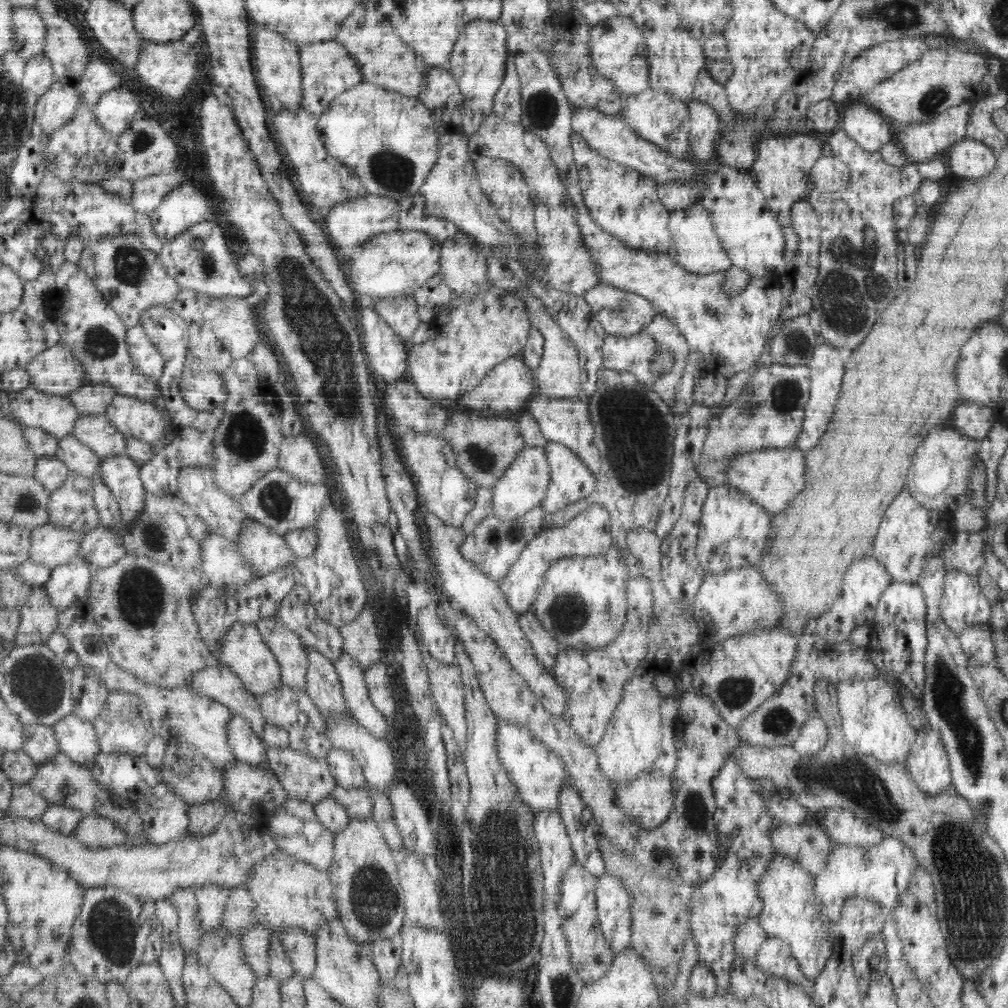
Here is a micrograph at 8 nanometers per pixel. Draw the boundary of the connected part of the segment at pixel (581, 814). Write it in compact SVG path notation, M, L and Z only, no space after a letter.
M569 780L560 792L559 800L558 813L574 850L576 864L595 877L602 876L606 871L598 841L598 836L604 834L602 827L594 819L592 810L584 803Z

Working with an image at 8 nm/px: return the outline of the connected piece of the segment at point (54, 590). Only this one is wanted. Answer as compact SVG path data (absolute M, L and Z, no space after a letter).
M77 554L66 565L57 566L44 589L57 610L66 610L78 602L87 602L88 585L95 567Z

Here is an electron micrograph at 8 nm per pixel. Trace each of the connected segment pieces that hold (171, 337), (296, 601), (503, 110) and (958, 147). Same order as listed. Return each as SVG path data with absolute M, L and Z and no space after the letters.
M174 306L170 308L152 308L142 314L142 324L140 326L144 328L146 335L148 335L150 341L156 346L156 349L160 351L160 355L162 355L165 361L163 366L164 372L158 384L160 390L162 390L165 408L169 412L168 415L171 422L180 428L197 423L199 414L194 408L190 408L186 404L184 397L182 397L182 390L180 389L186 354L189 354L189 352L186 352L188 350L186 317Z
M295 583L291 592L282 600L277 616L301 638L303 644L310 649L316 649L324 657L333 662L343 653L343 636L339 628L318 616L315 606L310 601L308 589Z
M511 55L506 62L504 80L493 98L492 111L511 123L521 120L521 80Z
M960 138L942 153L948 161L952 179L978 180L994 170L994 152L984 143Z

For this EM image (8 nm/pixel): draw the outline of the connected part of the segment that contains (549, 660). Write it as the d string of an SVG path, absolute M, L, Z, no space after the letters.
M532 611L519 615L519 627L526 633L539 662L554 671L555 658L560 655L558 650L561 648L556 638L540 624Z

